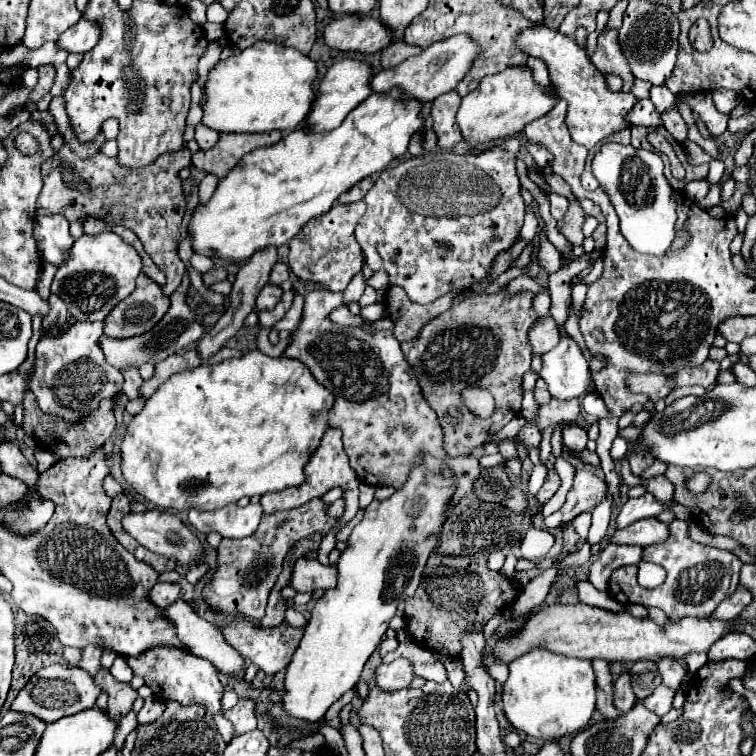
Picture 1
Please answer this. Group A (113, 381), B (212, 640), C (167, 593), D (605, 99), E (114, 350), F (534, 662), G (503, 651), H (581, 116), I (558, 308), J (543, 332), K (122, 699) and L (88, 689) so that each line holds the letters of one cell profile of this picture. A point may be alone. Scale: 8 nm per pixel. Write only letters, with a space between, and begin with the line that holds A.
A
B
C
D H
E
F
G
I
J
K
L

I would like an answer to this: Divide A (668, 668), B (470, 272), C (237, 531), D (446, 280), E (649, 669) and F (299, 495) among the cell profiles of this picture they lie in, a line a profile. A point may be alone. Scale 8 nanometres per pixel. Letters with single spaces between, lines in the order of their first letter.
A
B D
C
E
F

